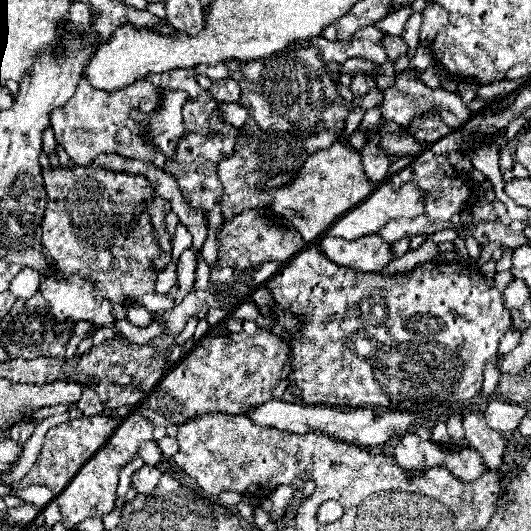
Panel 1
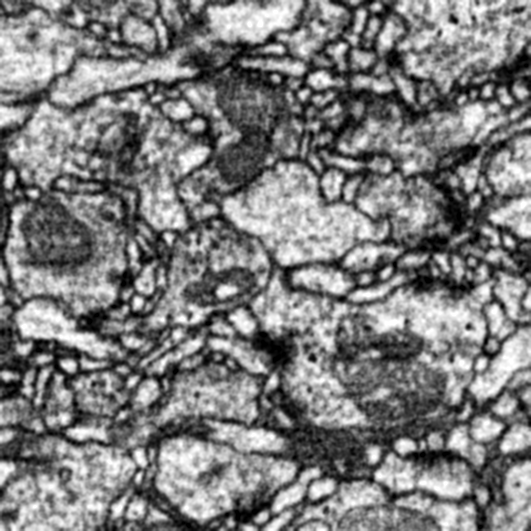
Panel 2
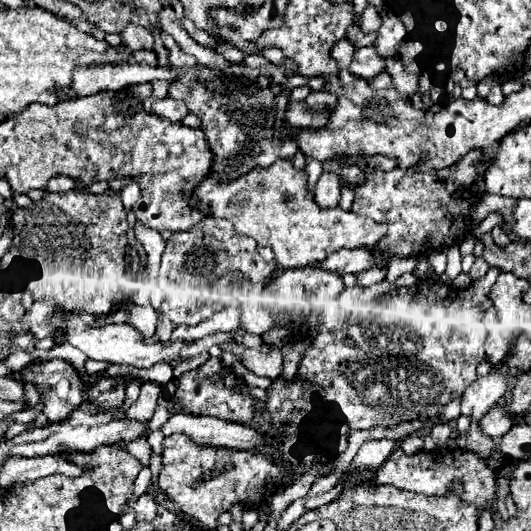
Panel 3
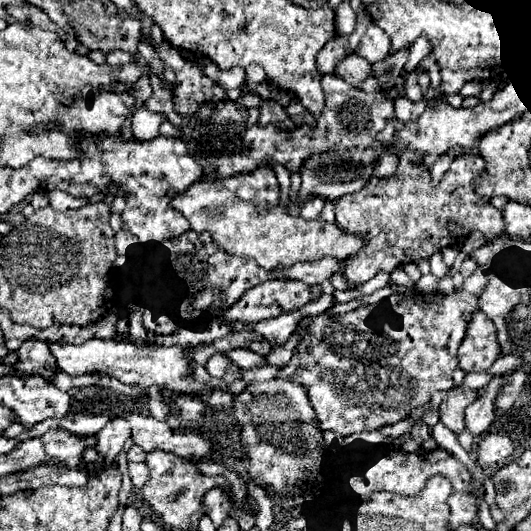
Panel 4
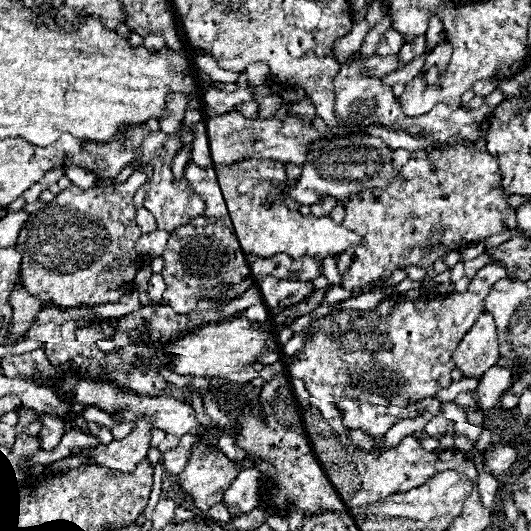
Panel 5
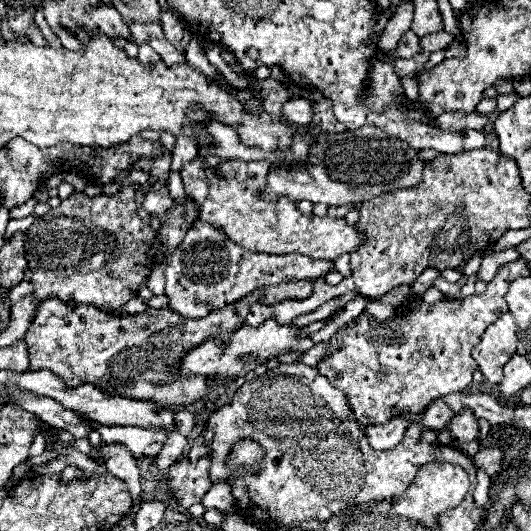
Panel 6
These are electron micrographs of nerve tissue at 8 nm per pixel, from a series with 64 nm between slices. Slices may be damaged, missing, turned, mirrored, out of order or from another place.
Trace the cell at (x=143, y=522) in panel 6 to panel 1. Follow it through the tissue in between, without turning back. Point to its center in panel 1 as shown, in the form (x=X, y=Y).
(x=149, y=476)

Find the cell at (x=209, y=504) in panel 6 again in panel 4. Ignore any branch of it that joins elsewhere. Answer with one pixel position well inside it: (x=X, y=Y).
(x=220, y=506)

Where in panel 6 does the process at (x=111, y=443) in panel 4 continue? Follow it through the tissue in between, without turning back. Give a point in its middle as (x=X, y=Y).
(x=118, y=459)

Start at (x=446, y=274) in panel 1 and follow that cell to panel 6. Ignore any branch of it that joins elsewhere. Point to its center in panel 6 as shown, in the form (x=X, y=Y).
(x=397, y=366)

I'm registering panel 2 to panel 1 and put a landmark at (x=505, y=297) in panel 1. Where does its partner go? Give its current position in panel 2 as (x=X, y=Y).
(x=481, y=314)

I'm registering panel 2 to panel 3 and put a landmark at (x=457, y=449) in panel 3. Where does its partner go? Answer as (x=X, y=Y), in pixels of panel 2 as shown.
(x=452, y=449)

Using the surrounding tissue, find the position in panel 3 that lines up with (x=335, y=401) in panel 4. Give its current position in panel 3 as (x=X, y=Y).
(x=357, y=394)

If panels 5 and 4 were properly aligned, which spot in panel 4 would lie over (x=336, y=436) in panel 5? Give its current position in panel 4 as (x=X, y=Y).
(x=321, y=437)

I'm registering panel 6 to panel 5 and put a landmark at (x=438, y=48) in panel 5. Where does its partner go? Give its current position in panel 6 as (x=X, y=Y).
(x=454, y=47)

